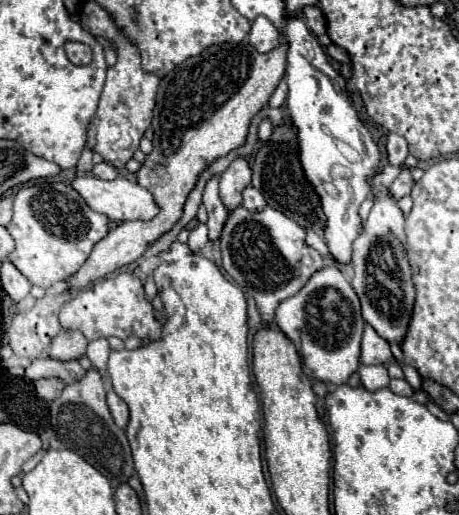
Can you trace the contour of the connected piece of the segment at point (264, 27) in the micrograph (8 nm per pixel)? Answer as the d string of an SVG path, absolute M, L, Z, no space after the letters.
M258 16L258 18L252 22L248 40L250 40L250 44L252 44L258 52L270 52L270 50L274 50L274 48L280 46L280 32L276 30L276 26L274 26L268 18Z

